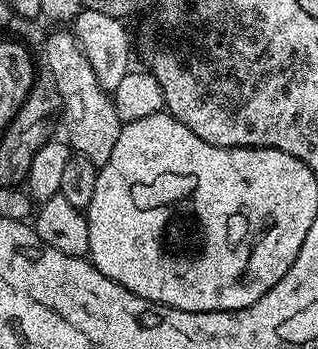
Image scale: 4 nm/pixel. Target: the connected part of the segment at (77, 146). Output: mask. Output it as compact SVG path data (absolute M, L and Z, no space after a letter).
M54 30L46 40L46 68L48 79L56 86L62 99L61 127L66 127L64 140L75 153L88 158L88 162L101 166L108 162L112 150L116 146L116 138L120 138L122 119L116 114L111 93L105 92L96 82L96 74L82 52L77 39L70 30Z

